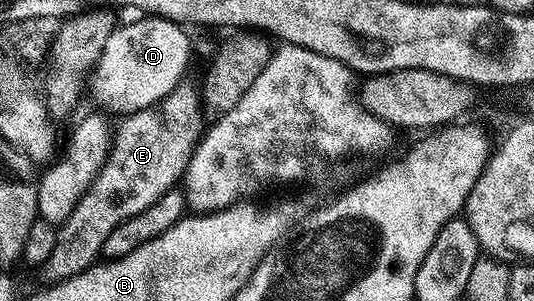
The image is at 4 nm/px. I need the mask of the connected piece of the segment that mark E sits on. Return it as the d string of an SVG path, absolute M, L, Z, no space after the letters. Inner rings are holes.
M181 81L175 89L155 107L147 107L141 111L136 111L132 115L123 116L119 120L120 128L115 128L112 137L112 148L108 150L106 161L102 165L100 172L94 177L90 189L74 205L74 213L57 230L56 240L54 241L54 253L50 253L47 262L44 263L42 274L48 281L59 281L69 279L78 273L82 273L87 267L101 258L104 242L110 233L122 221L142 213L150 205L154 205L166 192L173 190L183 180L184 170L188 168L192 154L200 144L201 138L206 130L204 123L204 111L202 106L202 95L199 90L192 88L188 81Z

